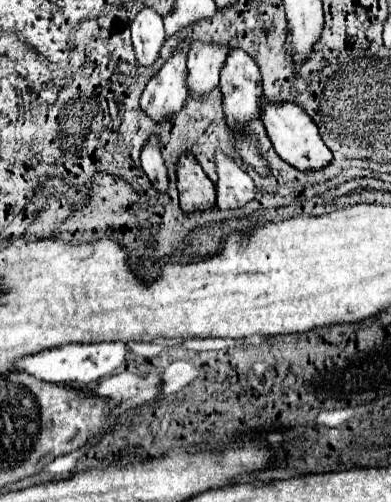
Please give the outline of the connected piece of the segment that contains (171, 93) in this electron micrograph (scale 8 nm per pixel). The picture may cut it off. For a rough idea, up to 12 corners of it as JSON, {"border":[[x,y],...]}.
{"border":[[181,41],[149,79],[141,109],[155,121],[177,113],[189,95]]}

